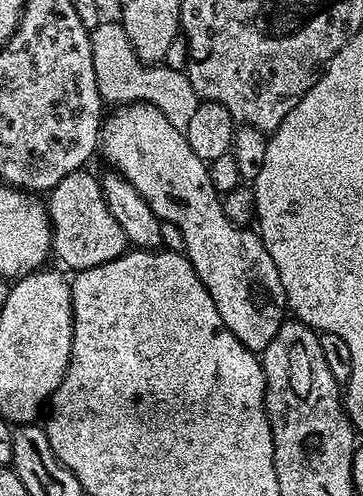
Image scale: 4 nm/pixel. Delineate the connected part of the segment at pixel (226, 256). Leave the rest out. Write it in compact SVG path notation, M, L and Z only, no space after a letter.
M158 115L157 128L153 128L153 120L149 116L133 116L129 120L129 148L113 148L109 156L118 164L120 175L133 184L150 209L161 222L176 226L182 236L184 255L188 256L195 274L203 282L207 294L211 294L211 302L215 302L215 310L219 310L219 318L252 352L261 354L275 338L279 326L283 322L281 308L286 307L283 282L279 282L279 270L275 262L271 262L271 254L267 254L265 244L256 231L248 232L245 226L238 226L229 220L224 212L222 197L210 180L206 161L200 160L185 141L182 129L171 126L167 118Z

